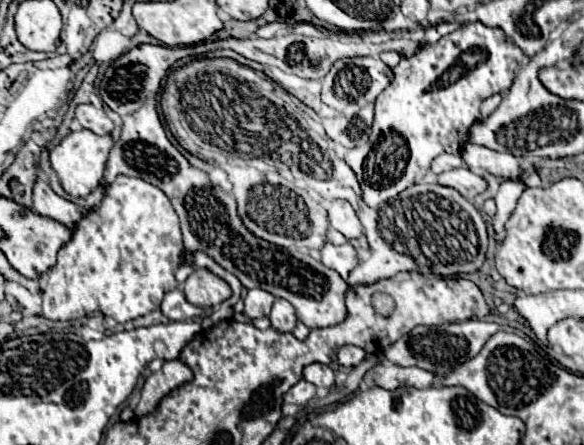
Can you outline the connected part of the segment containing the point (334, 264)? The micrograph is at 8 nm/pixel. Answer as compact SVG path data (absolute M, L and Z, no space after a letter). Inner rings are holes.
M327 242L321 254L323 254L323 264L327 268L337 270L343 280L347 280L347 274L357 266L357 250L349 242L341 246Z

